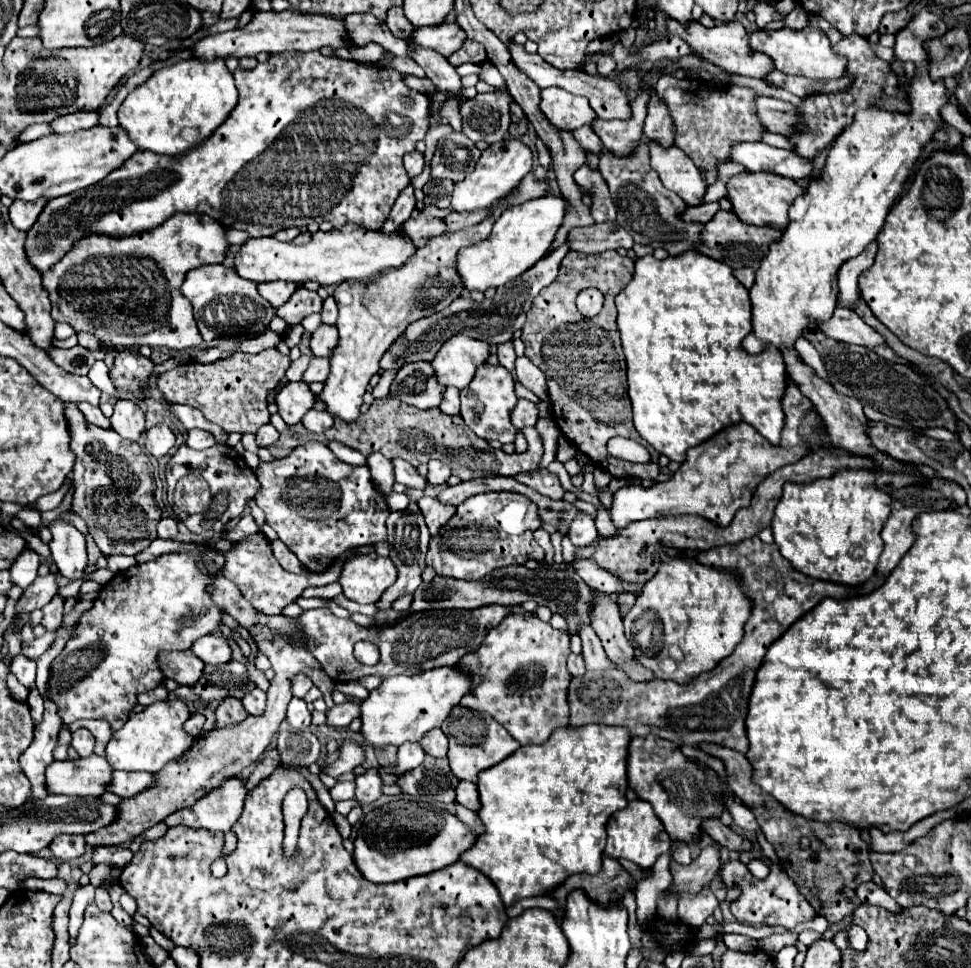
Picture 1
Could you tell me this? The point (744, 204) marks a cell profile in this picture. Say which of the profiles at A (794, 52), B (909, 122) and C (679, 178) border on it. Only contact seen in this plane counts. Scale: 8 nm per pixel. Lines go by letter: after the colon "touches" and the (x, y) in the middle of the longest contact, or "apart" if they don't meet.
A: apart
B: touches (789, 209)
C: apart

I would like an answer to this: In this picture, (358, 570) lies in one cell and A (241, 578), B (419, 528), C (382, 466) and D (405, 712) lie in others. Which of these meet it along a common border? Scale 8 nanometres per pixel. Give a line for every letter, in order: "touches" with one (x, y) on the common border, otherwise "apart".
A: touches (341, 570)
B: touches (395, 579)
C: apart
D: apart

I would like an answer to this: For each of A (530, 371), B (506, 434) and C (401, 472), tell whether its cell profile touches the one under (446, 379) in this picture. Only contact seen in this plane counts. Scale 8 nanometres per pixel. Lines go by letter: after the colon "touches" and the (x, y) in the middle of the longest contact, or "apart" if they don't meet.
A: apart
B: touches (473, 377)
C: apart

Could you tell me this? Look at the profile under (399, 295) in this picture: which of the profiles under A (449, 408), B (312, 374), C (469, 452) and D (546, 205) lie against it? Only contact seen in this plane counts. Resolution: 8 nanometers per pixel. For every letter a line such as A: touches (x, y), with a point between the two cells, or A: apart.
A: apart
B: touches (328, 370)
C: touches (345, 421)
D: touches (474, 244)

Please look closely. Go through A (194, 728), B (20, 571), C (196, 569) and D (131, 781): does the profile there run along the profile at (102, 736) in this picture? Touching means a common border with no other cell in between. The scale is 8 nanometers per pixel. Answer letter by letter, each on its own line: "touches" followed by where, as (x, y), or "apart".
A: apart
B: apart
C: touches (92, 719)
D: apart

